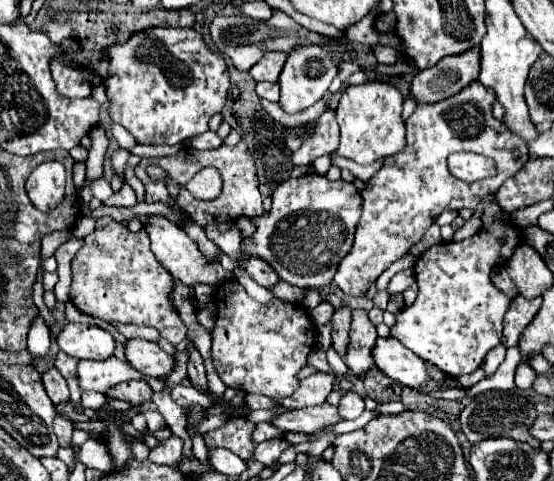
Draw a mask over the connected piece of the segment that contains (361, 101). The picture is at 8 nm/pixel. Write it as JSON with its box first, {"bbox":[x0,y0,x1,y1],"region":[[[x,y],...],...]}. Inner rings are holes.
{"bbox":[335,79,405,165],"region":[[[369,79],[363,85],[349,85],[335,109],[335,117],[341,131],[337,155],[347,157],[359,165],[369,165],[383,157],[403,151],[405,123],[401,119],[401,109],[403,95],[389,83]]]}

